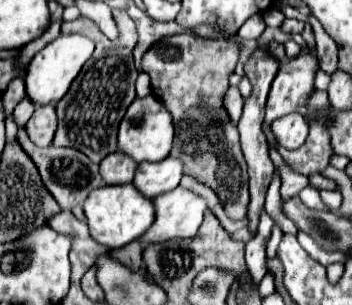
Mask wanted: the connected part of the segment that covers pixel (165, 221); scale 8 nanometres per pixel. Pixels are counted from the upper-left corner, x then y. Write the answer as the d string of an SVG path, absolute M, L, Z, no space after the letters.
M178 186L154 198L156 222L140 238L142 242L166 242L168 238L190 238L202 224L208 204L192 190Z

